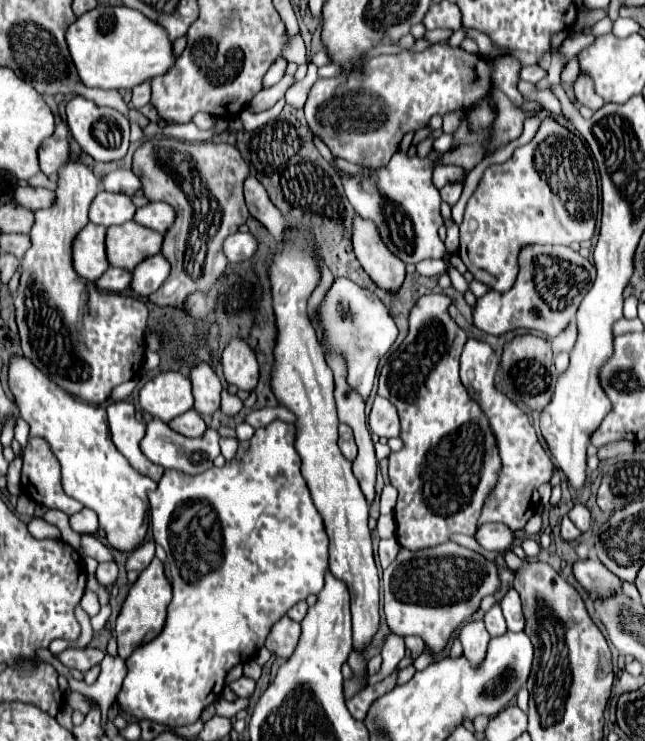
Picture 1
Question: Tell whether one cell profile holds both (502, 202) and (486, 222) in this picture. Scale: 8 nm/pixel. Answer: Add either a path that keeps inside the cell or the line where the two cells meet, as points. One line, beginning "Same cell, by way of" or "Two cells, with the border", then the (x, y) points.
Same cell, by way of (493, 210)

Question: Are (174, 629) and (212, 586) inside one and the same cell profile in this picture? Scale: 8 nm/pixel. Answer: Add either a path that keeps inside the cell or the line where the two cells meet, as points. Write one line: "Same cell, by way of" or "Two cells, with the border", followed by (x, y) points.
Same cell, by way of (197, 609)

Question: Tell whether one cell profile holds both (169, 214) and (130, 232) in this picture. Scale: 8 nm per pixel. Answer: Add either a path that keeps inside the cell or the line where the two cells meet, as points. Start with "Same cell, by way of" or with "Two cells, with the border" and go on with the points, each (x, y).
Two cells, with the border (133, 220), (135, 221), (135, 223), (143, 225), (143, 227), (148, 227), (153, 231), (158, 231), (159, 233), (163, 234)

